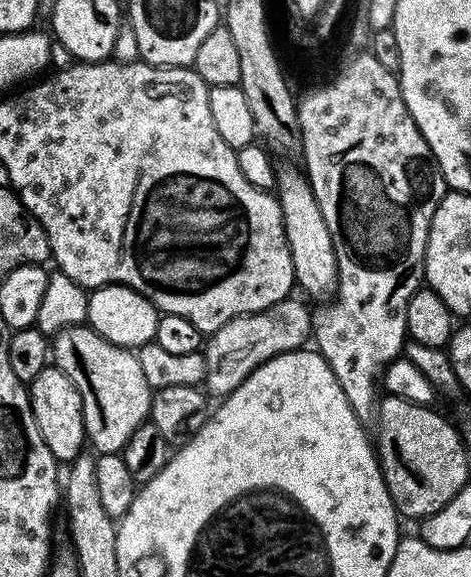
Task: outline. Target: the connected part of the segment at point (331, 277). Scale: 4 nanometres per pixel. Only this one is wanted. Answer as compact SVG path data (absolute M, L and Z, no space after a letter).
M283 172L277 175L277 197L283 214L284 230L288 248L291 250L293 277L296 285L313 296L321 296L336 285L337 259L330 231L323 221L322 211L315 202L314 192L308 179L302 173Z

